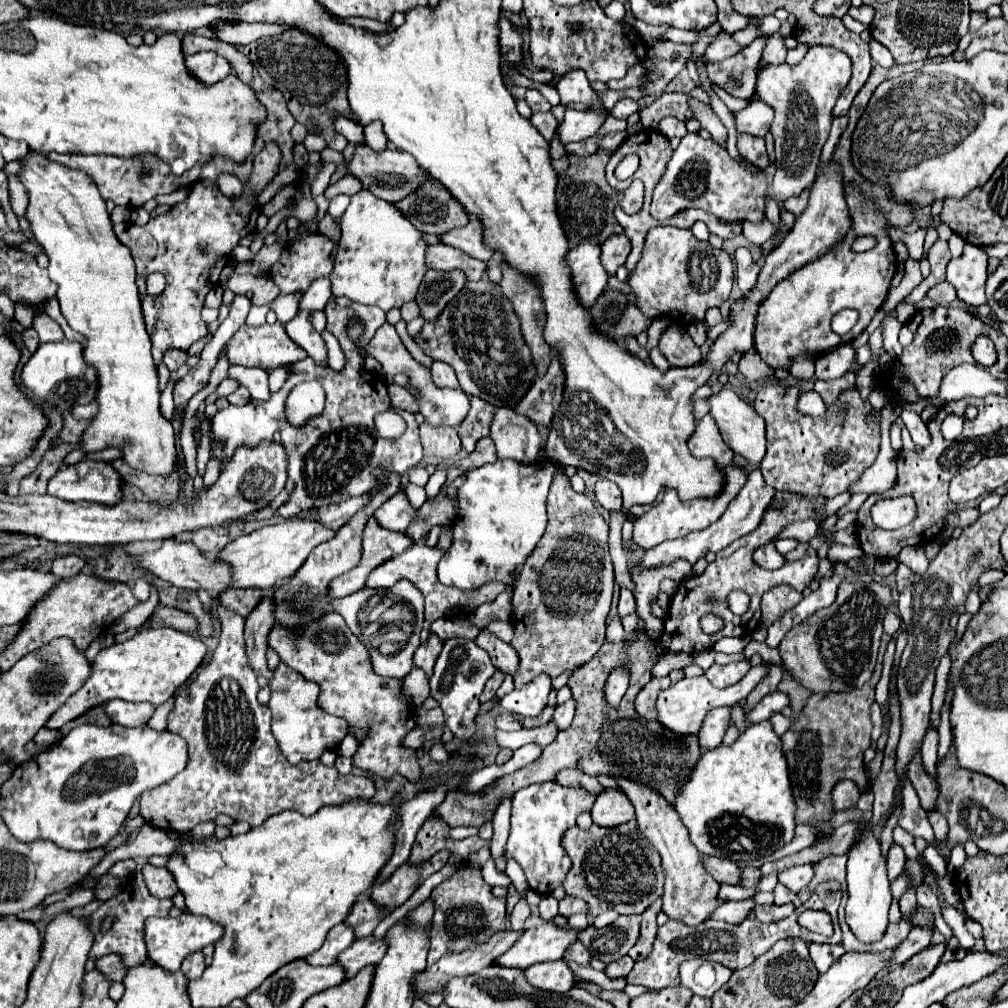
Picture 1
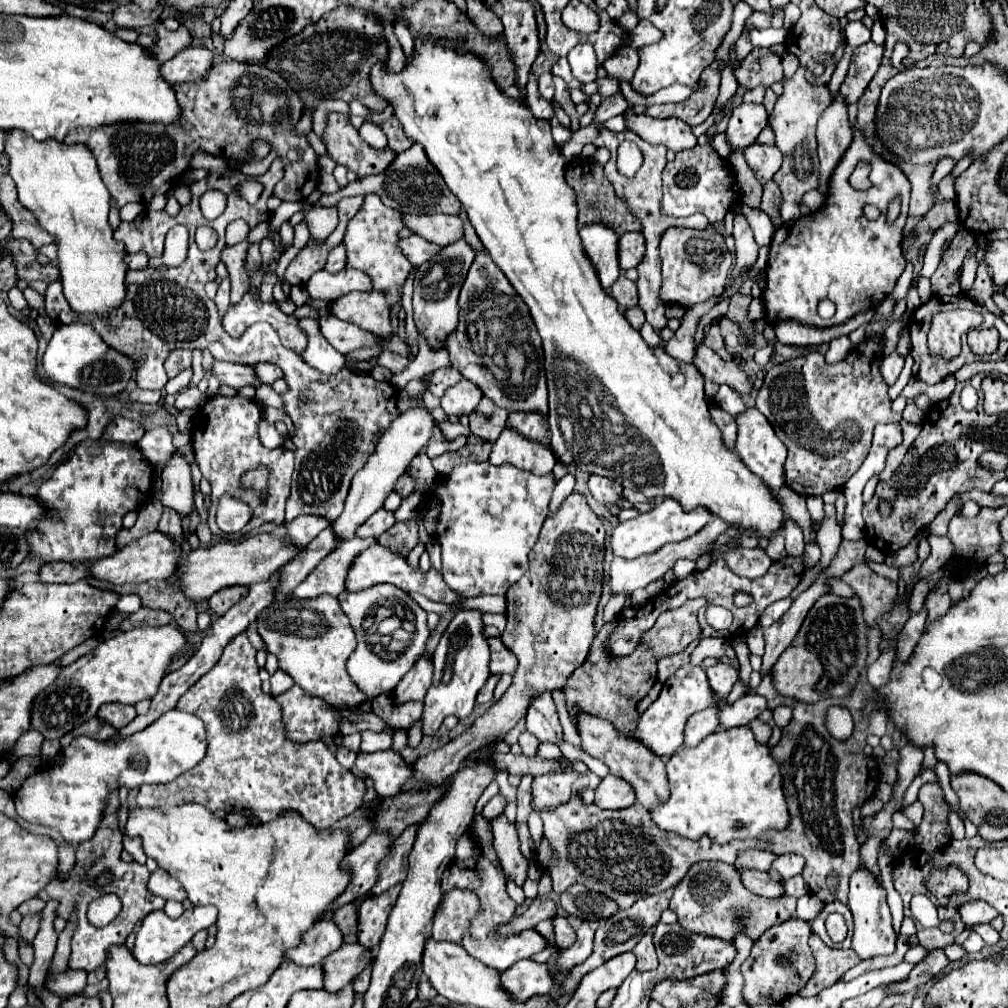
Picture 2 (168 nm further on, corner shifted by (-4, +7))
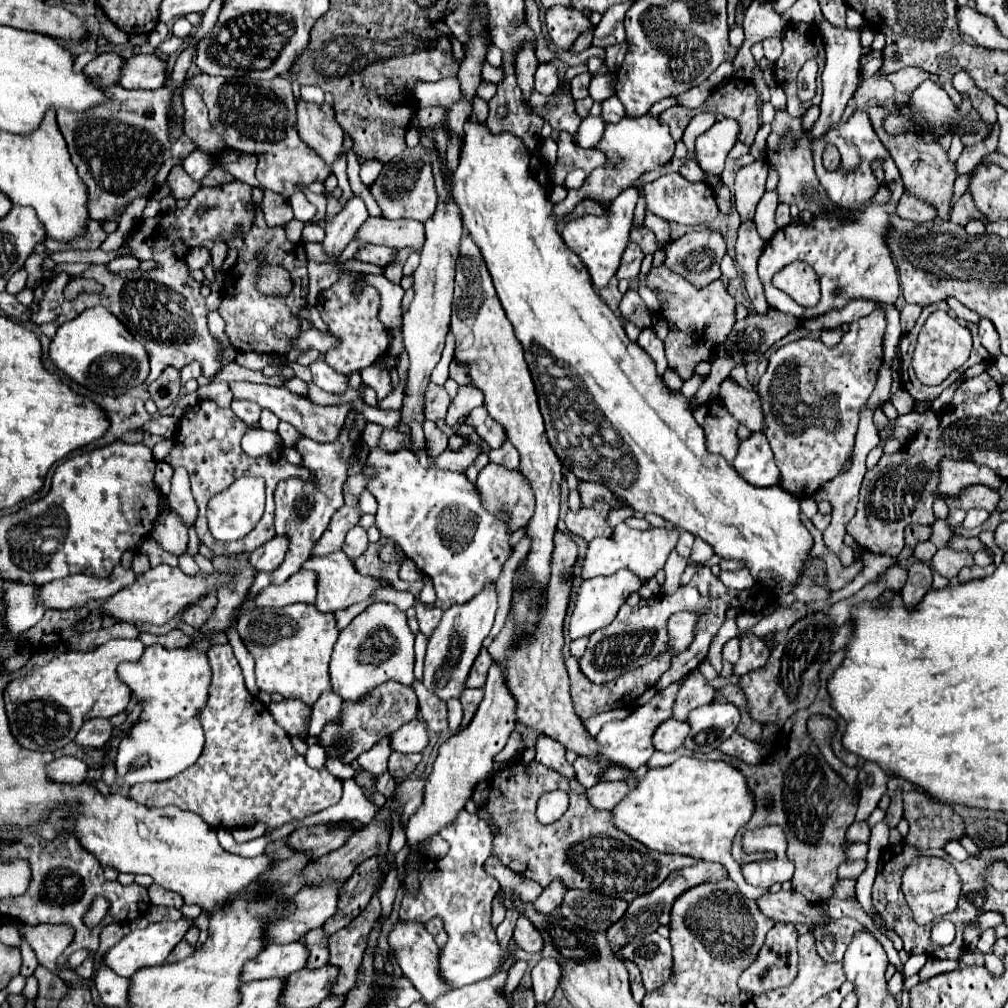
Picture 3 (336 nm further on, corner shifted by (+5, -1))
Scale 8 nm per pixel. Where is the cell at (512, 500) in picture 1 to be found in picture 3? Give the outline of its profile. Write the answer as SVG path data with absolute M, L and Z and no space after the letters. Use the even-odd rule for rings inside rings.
M377 447L369 451L363 473L369 477L367 491L373 493L379 503L375 525L381 531L381 537L393 539L401 547L405 557L409 557L421 573L431 577L437 591L435 605L439 609L445 611L449 609L449 605L469 601L471 597L475 597L475 593L479 593L479 589L483 589L487 581L495 581L499 577L503 563L511 555L511 533L507 533L503 517L491 517L491 513L483 509L479 501L479 491L467 481L465 475L441 469L423 469L417 463L415 455L407 449L389 455Z

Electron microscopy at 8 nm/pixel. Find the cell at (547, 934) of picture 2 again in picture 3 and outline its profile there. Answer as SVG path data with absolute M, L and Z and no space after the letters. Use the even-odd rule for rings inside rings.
M541 959L535 965L531 977L533 977L533 991L537 1005L547 1005L559 985L559 965L555 965L555 961Z

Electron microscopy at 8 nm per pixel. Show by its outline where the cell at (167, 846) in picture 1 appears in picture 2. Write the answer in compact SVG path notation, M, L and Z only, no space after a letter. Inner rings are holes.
M34 897L34 899L28 899L24 905L20 905L18 911L20 911L20 915L28 915L28 913L42 911L42 907L44 907L44 901L38 899L38 897Z

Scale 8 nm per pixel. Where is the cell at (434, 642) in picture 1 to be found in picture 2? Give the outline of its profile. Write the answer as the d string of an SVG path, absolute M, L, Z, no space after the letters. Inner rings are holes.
M422 655L408 671L408 675L394 687L396 701L424 701L424 695L432 683L432 671L432 657Z

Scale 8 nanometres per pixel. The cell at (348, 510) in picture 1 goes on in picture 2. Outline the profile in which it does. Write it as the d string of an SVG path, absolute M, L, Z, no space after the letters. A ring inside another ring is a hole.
M300 515L294 521L290 521L286 527L286 535L290 541L296 541L296 545L306 547L320 531L324 531L326 527L330 527L332 521L320 515Z

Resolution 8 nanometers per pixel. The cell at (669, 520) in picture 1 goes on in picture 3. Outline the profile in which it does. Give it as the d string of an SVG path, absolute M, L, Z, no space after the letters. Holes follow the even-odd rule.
M625 523L617 525L611 537L595 537L585 553L585 559L581 563L581 579L591 579L599 575L613 575L619 569L629 569L635 577L641 579L641 583L647 583L659 569L663 569L671 549L675 547L679 539L679 533L675 529L655 529L649 531L637 531L627 527Z

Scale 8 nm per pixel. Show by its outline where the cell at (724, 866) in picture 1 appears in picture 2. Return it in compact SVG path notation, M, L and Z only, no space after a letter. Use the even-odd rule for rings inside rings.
M738 869L738 875L740 875L742 885L756 895L762 895L762 897L782 897L784 895L784 889L776 881L772 881L766 871Z

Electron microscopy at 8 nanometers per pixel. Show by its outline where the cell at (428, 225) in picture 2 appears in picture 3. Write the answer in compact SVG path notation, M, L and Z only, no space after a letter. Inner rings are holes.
M369 217L355 233L357 241L385 245L391 249L411 247L421 251L423 247L423 223L415 219L395 219L389 221L385 217Z

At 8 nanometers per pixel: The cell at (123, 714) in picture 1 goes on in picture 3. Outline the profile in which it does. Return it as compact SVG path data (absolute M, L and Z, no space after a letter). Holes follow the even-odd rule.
M91 719L83 723L83 727L79 729L75 737L75 743L83 747L103 749L111 737L111 731L113 731L113 725L109 723L109 719Z

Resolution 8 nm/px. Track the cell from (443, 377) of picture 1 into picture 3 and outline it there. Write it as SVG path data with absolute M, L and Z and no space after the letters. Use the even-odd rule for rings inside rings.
M429 383L429 387L425 389L425 419L429 419L429 421L443 419L449 403L451 403L451 399L449 399L445 387Z

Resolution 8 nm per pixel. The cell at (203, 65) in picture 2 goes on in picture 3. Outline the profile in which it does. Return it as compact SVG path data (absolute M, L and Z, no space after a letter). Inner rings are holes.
M133 55L123 61L117 81L125 89L159 89L165 83L165 63L155 55Z

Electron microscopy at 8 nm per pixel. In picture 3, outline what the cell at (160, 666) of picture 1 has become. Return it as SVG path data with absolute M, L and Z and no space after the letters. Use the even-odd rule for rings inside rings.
M109 639L93 651L69 651L13 679L5 689L7 719L13 737L31 751L57 751L75 739L79 727L93 717L113 717L125 711L129 689L117 677L117 665L137 661L145 645L139 639Z

